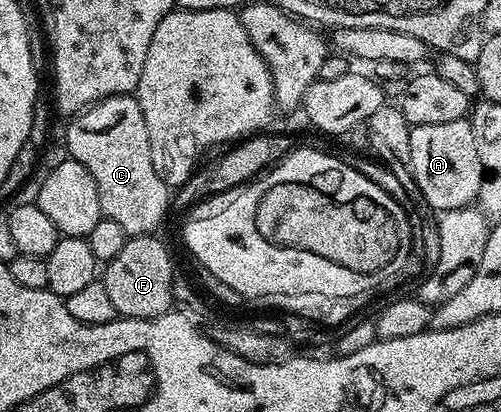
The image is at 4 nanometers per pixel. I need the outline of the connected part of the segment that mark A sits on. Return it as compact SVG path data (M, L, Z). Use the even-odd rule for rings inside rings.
M469 119L456 122L440 122L440 126L411 127L412 154L408 168L423 192L431 208L439 213L450 212L453 208L473 205L484 179L484 169L476 150L476 138Z

